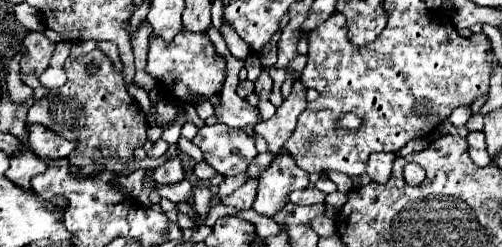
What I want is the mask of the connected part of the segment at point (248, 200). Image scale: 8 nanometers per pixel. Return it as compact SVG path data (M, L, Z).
M250 178L234 194L222 198L222 202L226 206L236 206L238 210L242 210L242 208L250 208L252 202L254 202L254 198L256 198L256 178Z

